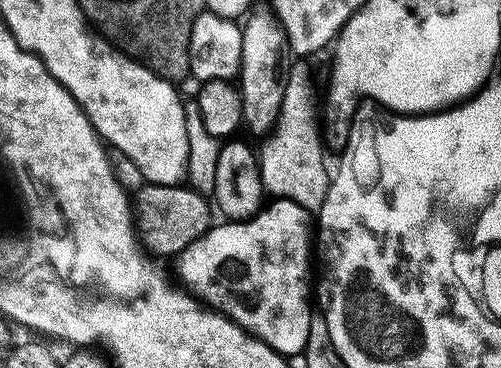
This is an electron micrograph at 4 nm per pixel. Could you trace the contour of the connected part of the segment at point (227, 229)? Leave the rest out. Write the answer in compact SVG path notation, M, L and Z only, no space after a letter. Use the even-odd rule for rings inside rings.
M271 199L263 207L261 212L251 216L249 220L236 220L233 222L215 223L198 240L194 240L177 257L178 272L182 275L182 280L191 293L200 294L211 309L217 310L223 316L230 317L231 314L238 314L238 304L234 302L234 294L230 292L230 308L228 308L228 290L205 290L212 282L212 274L216 266L228 256L228 258L238 258L238 260L248 260L248 258L260 258L258 252L264 252L262 246L274 242L274 238L286 236L294 238L296 234L302 234L302 226L312 226L311 213L304 206L300 206L291 200ZM210 256L212 256L212 266L210 266ZM208 264L208 266L206 266Z

